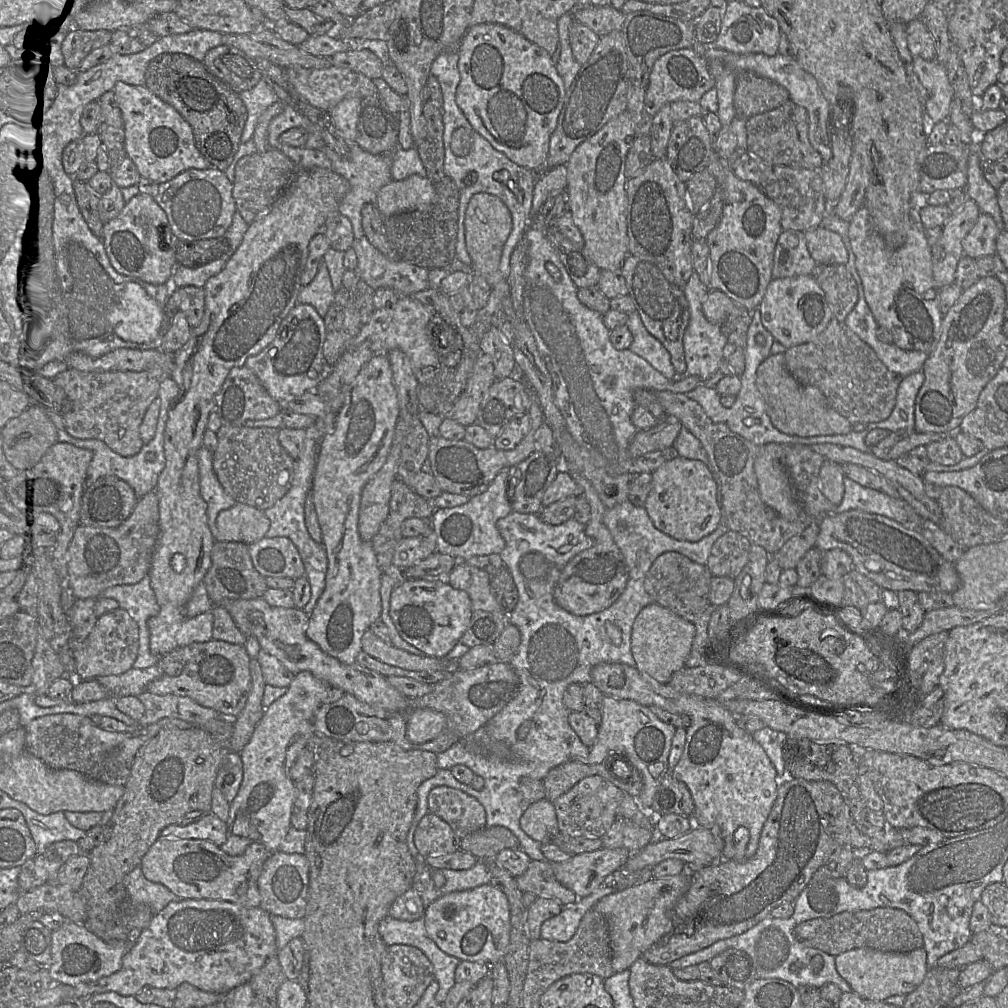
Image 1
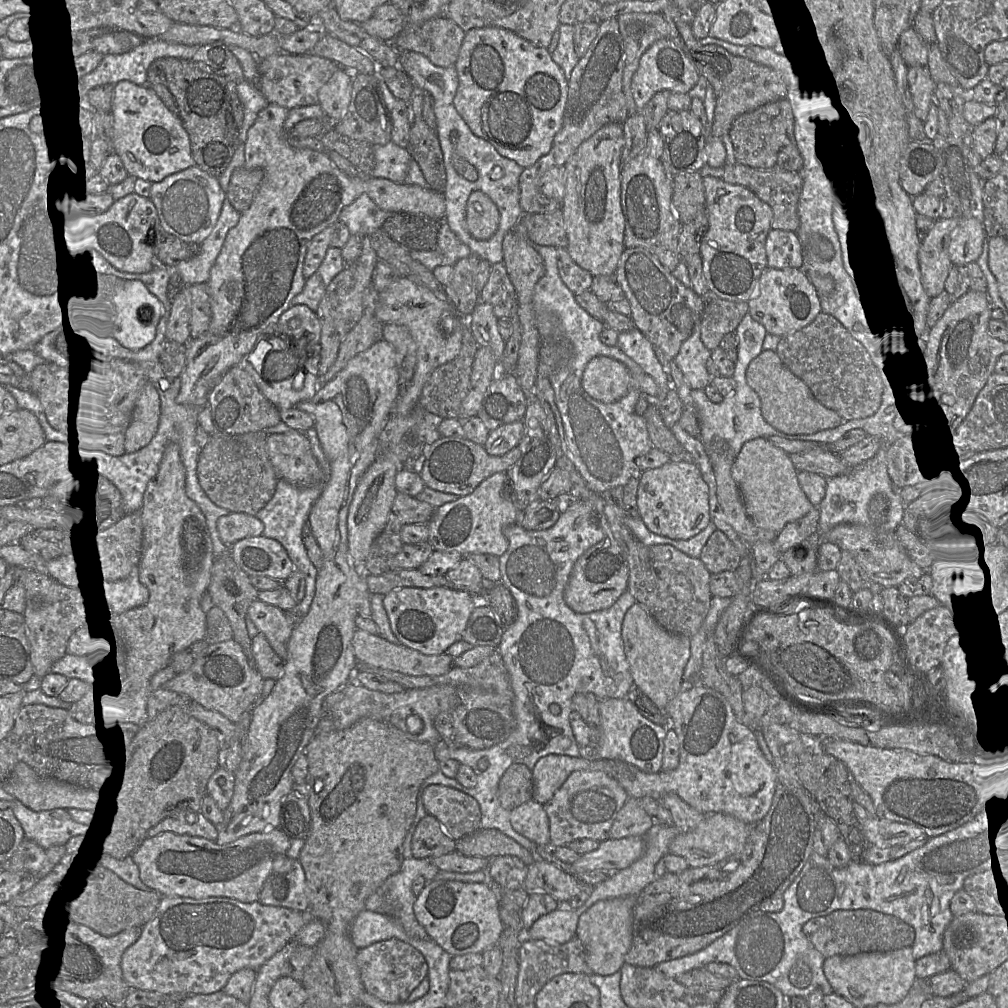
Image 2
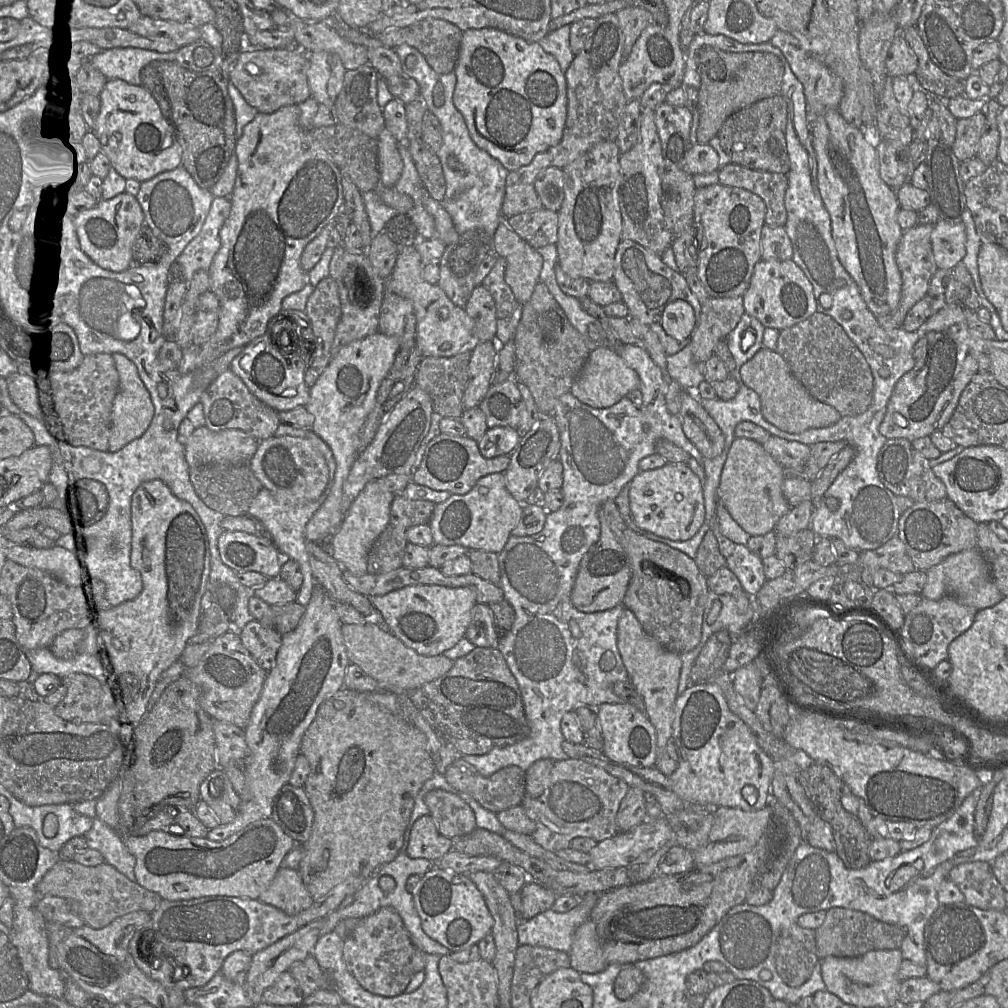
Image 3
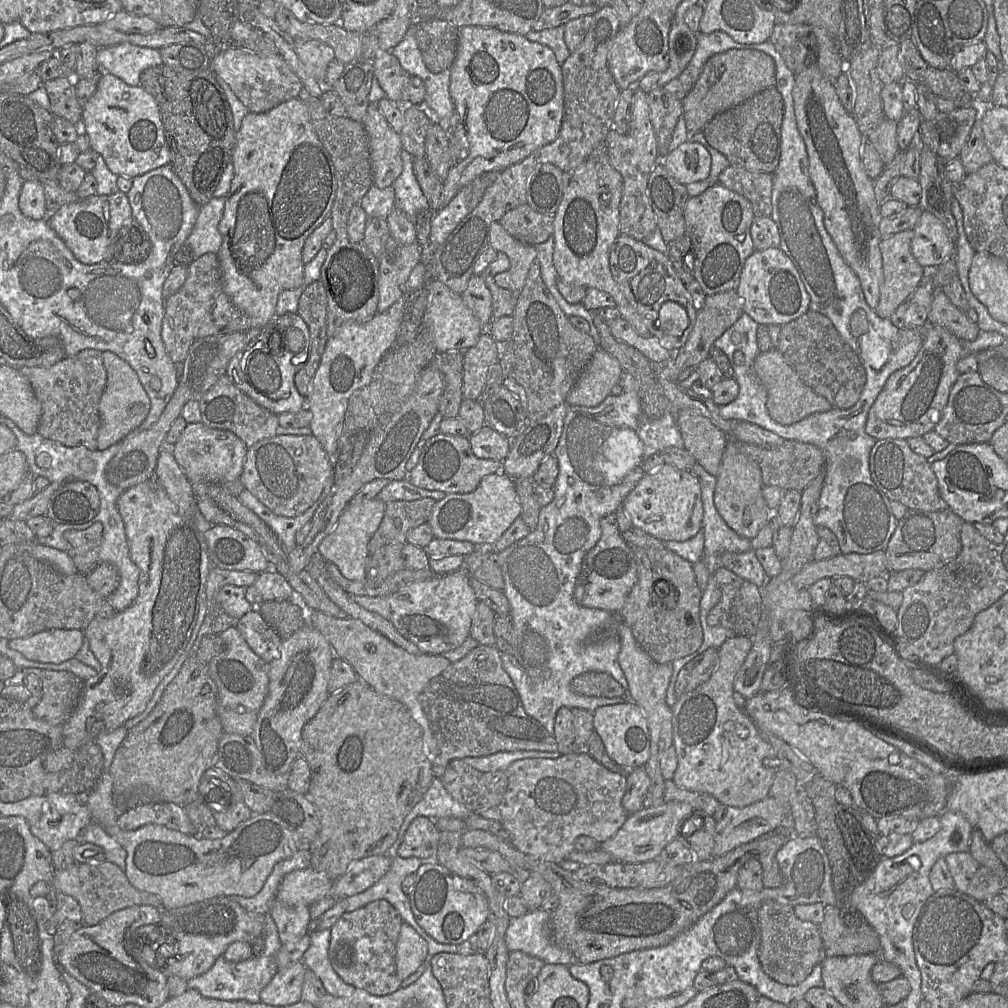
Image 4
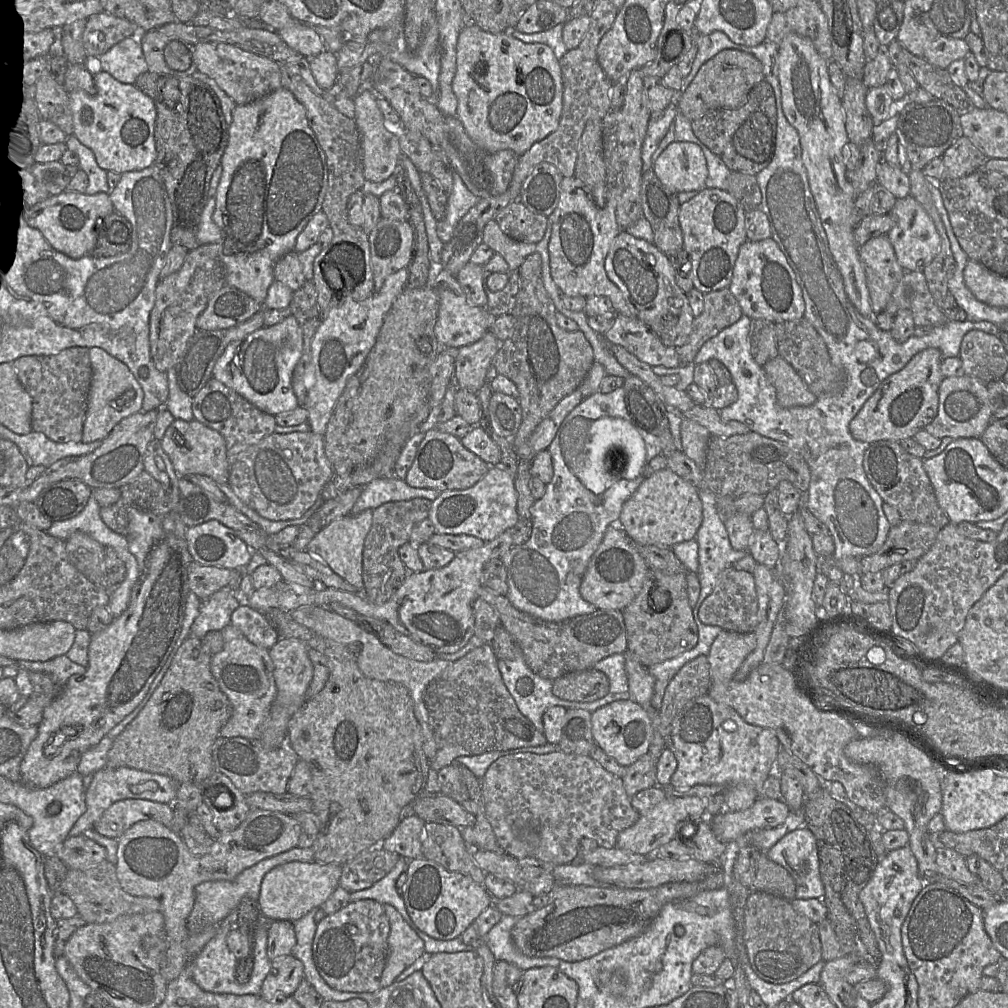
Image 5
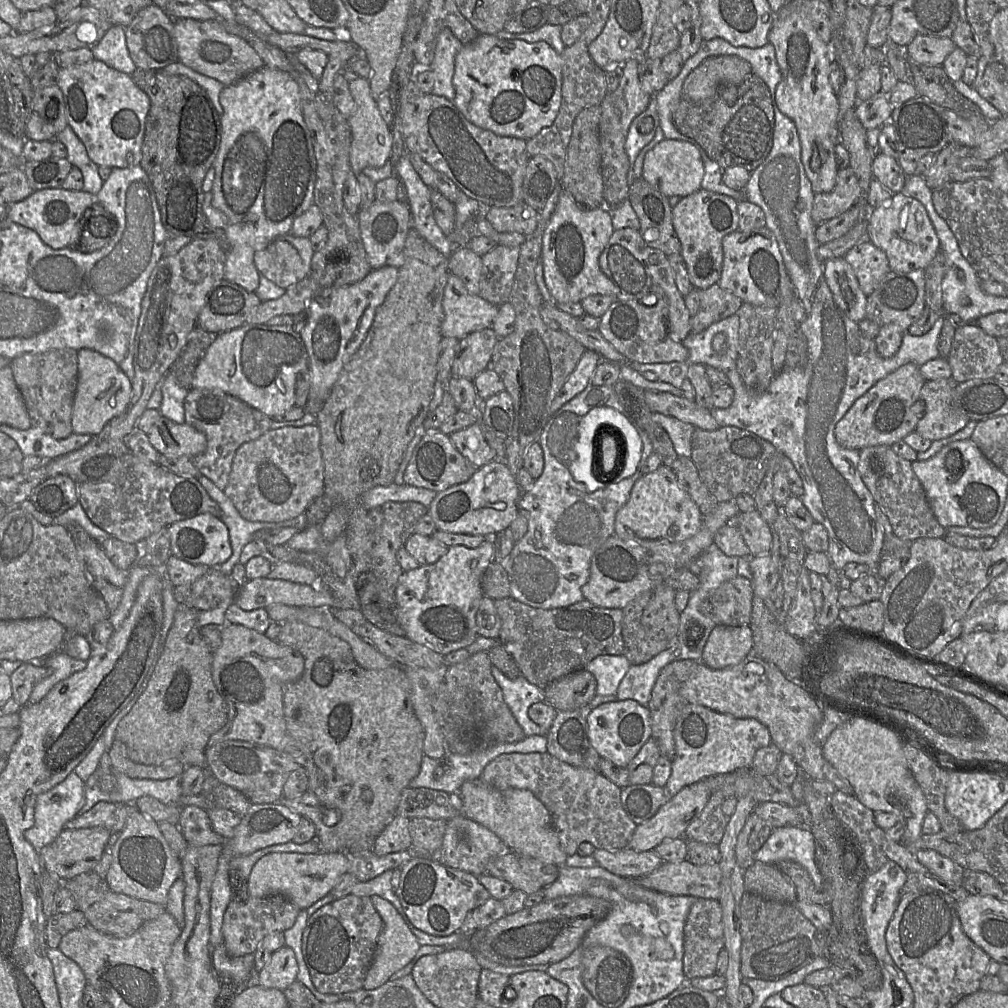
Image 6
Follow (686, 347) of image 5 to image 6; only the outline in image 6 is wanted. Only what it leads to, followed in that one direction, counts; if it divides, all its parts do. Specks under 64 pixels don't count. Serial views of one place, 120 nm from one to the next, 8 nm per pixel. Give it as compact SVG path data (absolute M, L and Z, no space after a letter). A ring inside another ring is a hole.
M718 284L700 291L700 307L691 317L691 334L705 331L709 326L734 314L742 305L742 300Z

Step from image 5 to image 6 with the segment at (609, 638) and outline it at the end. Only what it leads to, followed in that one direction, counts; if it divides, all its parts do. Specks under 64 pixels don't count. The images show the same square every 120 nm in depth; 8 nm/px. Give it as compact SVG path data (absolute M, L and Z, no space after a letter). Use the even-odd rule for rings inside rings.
M507 597L494 600L501 619L498 641L514 658L521 675L545 689L550 683L579 671L599 655L623 655L623 611L598 607L586 599L567 607L541 609Z

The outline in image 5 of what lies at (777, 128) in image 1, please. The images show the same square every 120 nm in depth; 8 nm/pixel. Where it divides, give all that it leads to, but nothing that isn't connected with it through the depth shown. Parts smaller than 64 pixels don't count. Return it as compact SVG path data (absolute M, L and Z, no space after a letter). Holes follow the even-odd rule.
M763 80L751 89L746 101L738 108L713 110L700 119L692 121L691 127L695 136L719 156L730 171L756 175L769 165L775 151L777 108L773 88L766 80Z

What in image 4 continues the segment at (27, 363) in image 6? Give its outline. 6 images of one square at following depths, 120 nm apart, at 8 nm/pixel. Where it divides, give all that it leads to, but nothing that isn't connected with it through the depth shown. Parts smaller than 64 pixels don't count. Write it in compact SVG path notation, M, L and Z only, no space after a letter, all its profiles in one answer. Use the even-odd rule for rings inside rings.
M84 349L74 356L66 356L49 367L22 366L19 371L29 379L41 405L37 432L69 446L97 449L100 427L99 404L107 383L102 352Z

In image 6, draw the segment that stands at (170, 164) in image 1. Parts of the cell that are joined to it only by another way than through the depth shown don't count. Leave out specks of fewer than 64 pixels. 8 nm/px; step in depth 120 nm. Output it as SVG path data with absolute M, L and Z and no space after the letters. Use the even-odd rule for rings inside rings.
M94 59L85 64L61 68L56 85L64 96L68 126L97 166L128 168L140 164L150 99L137 87L132 75Z

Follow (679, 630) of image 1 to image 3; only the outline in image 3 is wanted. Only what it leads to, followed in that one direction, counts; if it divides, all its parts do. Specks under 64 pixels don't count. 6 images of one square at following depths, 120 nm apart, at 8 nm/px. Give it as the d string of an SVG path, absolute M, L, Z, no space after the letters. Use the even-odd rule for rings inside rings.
M624 609L617 628L617 646L629 679L643 698L645 714L654 726L657 737L658 759L666 744L672 738L674 706L678 696L678 685L682 660L680 655L665 650L653 637L648 635L635 614Z

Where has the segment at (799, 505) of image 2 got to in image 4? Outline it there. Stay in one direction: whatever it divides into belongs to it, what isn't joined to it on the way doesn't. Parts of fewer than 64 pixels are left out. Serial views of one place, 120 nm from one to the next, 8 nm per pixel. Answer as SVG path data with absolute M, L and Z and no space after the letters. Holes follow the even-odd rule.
M729 439L716 475L714 504L726 524L737 534L749 540L770 523L775 510L771 510L763 495L763 481L760 467L737 449L737 442Z

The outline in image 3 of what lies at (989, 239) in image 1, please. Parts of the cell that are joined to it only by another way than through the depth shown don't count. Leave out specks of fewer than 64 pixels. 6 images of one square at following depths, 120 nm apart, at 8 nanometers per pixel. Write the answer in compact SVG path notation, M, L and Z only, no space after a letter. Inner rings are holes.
M939 220L933 225L931 232L931 246L938 269L952 269L961 263L966 254L966 231L962 222L951 224L944 220Z

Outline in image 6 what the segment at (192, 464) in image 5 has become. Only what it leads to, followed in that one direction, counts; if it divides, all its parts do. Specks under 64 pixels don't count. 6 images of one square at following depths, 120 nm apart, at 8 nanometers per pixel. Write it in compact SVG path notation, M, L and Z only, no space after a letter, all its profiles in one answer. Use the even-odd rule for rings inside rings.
M163 416L146 434L152 446L168 457L193 458L207 446L205 435L188 424L178 424Z

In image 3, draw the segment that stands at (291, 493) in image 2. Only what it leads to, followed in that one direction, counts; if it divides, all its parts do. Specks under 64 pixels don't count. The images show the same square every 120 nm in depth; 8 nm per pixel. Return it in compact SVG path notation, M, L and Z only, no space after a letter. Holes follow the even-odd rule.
M312 430L308 431L308 435L306 438L309 439L316 447L316 449L323 455L328 467L329 483L322 495L316 501L303 506L285 506L279 504L272 496L272 494L267 489L263 488L253 499L248 510L248 516L252 517L259 523L264 534L268 535L271 538L275 546L282 553L283 557L285 559L295 560L299 564L301 572L303 574L303 584L301 588L297 591L296 602L304 607L309 604L312 597L313 589L315 587L315 579L313 577L311 565L309 563L308 554L306 551L305 529L311 517L328 497L332 488L336 471L336 462L329 446Z

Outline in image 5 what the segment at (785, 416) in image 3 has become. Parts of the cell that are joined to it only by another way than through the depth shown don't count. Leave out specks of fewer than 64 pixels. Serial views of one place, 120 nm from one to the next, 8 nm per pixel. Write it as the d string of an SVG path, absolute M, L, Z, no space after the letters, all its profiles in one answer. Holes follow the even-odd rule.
M781 356L766 362L762 369L774 386L777 402L781 407L806 407L817 400L817 396L807 389L796 370Z

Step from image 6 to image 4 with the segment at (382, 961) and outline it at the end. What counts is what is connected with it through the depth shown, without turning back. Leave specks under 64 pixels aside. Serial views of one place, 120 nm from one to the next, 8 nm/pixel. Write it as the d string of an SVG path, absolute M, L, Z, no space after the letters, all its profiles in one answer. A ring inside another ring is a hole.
M403 922L396 945L397 976L403 980L413 974L428 955L427 942L411 927Z

